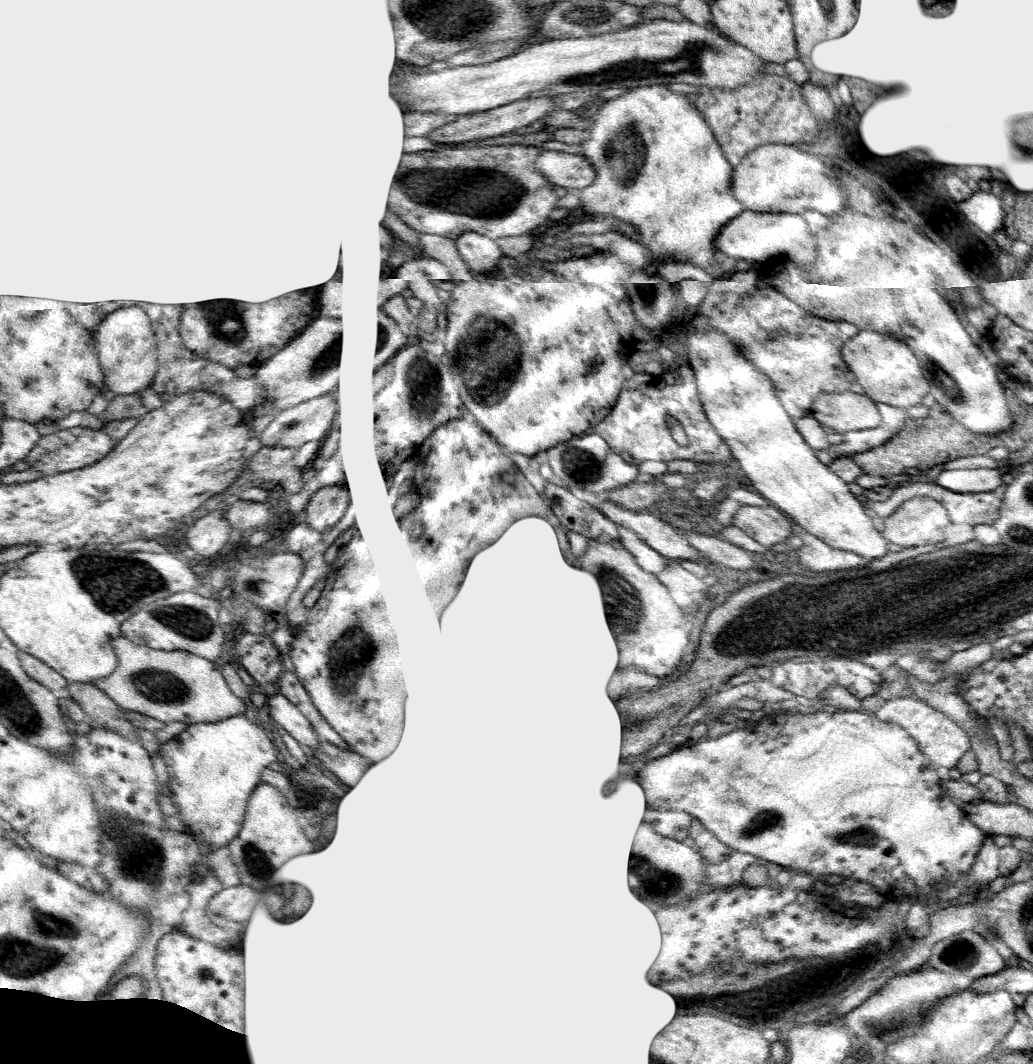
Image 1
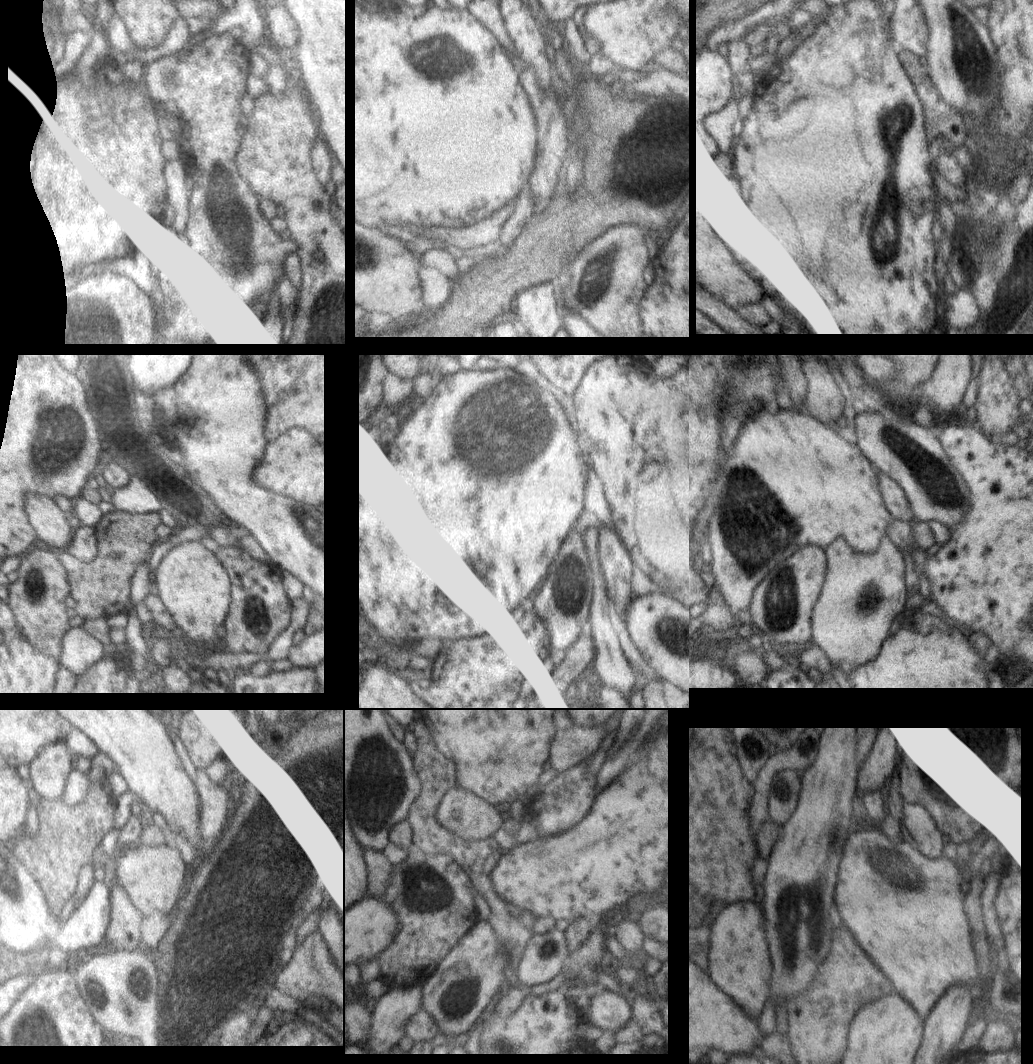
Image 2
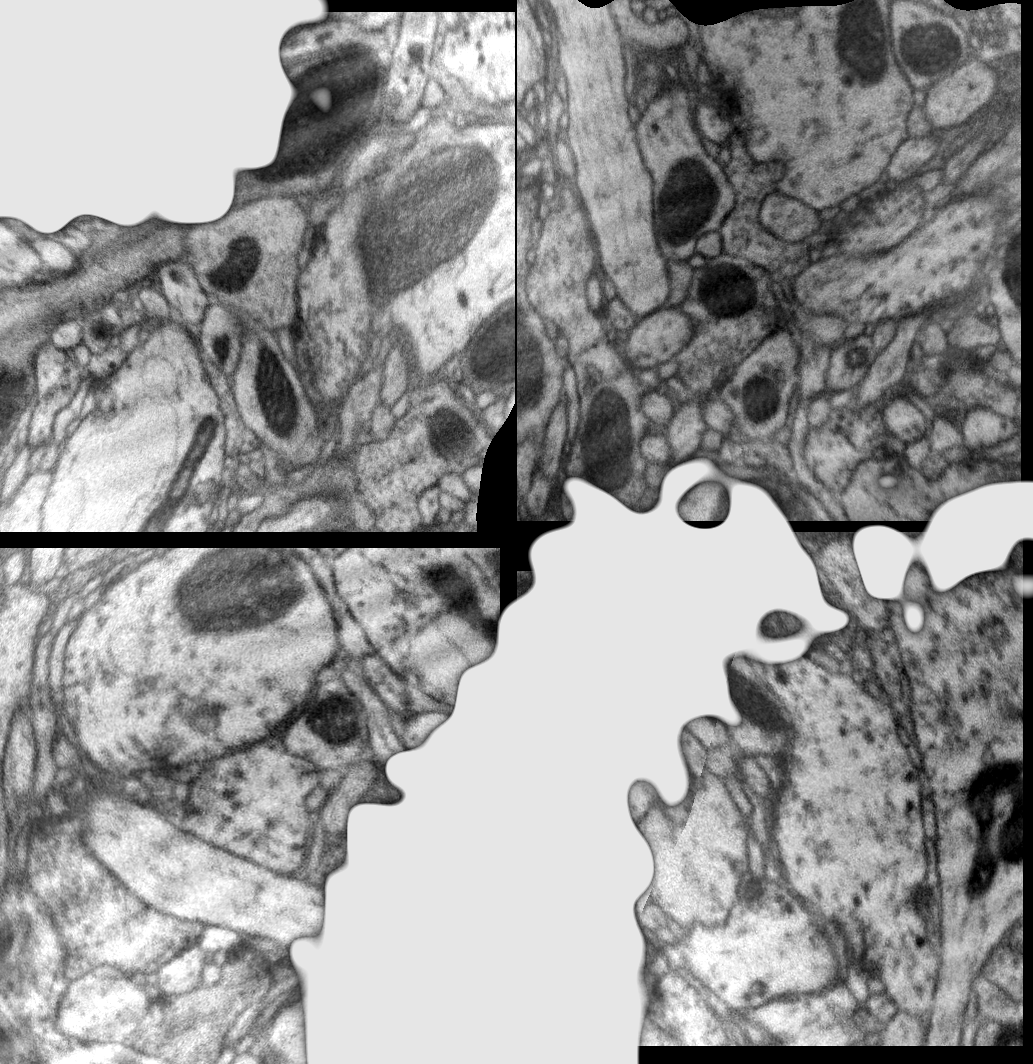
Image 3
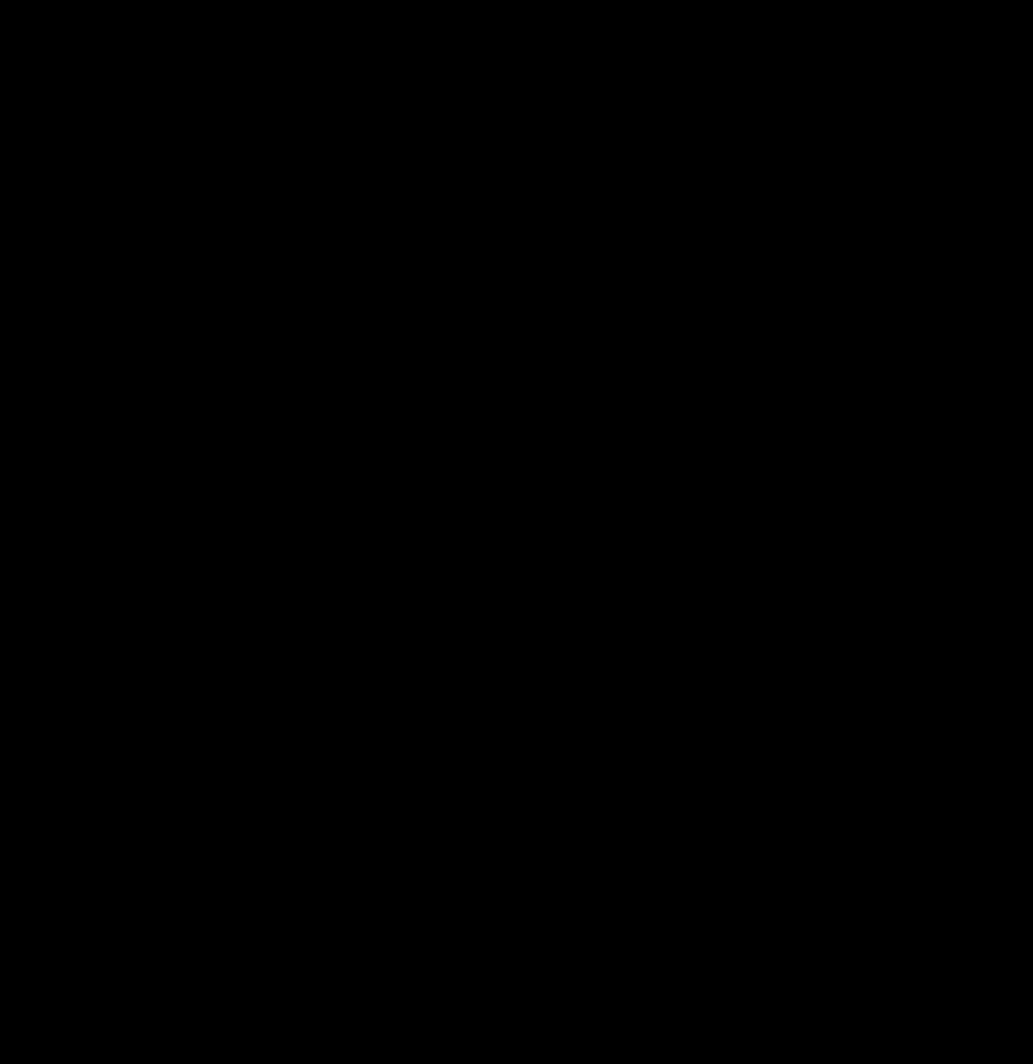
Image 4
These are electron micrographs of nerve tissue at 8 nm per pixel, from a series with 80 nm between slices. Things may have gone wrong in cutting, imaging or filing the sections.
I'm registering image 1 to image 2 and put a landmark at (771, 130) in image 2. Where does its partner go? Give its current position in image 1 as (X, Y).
(816, 732)

